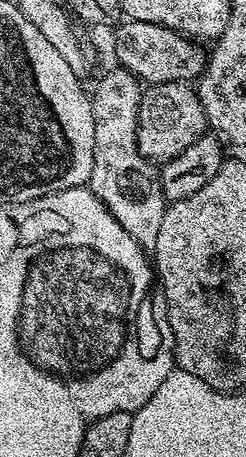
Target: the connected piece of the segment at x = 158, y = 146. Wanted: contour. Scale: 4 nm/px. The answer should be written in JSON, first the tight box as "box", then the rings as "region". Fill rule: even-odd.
{"box":[137,80,208,162],"region":[[[182,80],[153,84],[142,89],[137,118],[137,146],[146,160],[162,162],[177,158],[181,150],[193,146],[208,131],[205,110],[198,91]]]}

